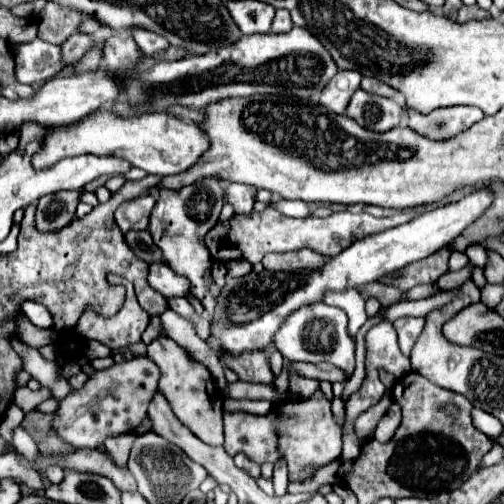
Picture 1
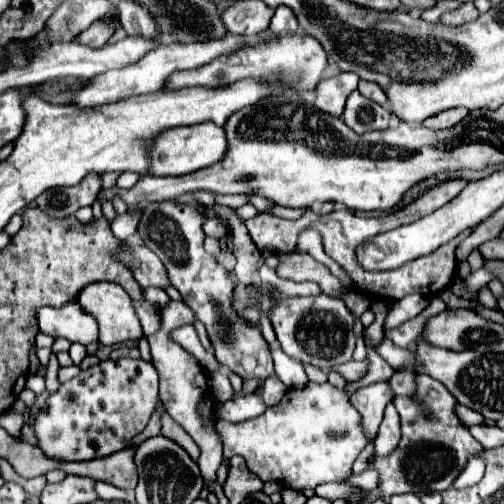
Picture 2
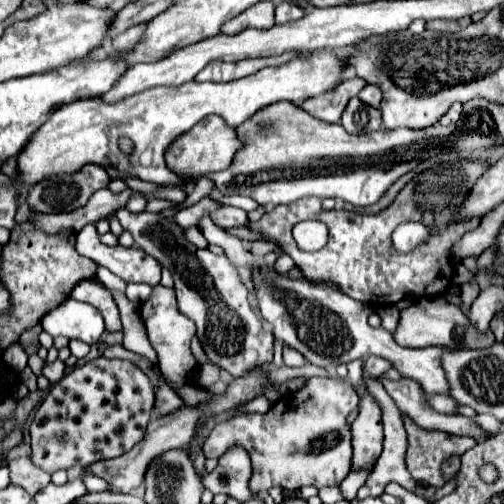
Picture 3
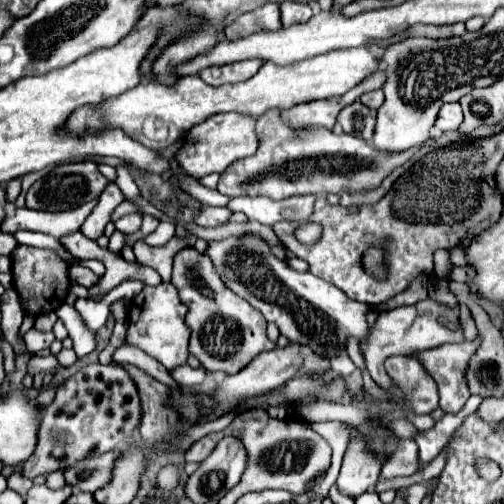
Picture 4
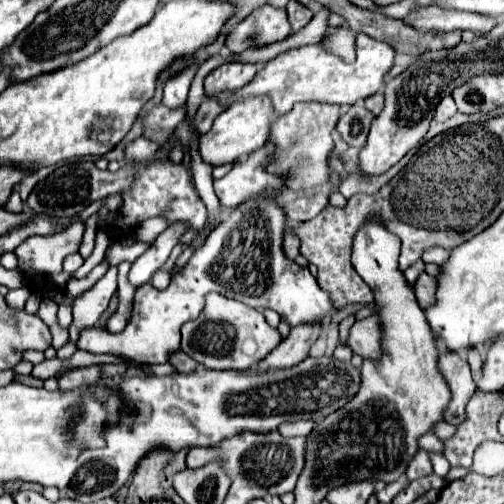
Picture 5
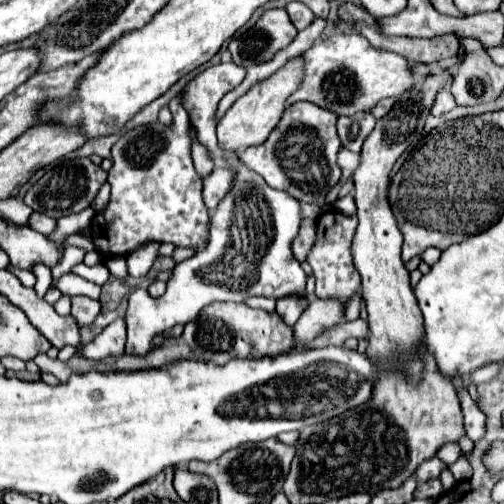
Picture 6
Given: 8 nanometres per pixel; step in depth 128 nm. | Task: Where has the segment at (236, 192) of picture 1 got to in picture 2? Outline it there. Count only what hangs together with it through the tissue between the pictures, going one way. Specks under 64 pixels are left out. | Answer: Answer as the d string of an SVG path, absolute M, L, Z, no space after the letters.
M196 192L194 198L204 202L208 208L212 208L212 212L216 212L218 216L228 220L233 241L233 253L237 259L233 272L240 282L246 285L254 284L253 274L257 270L257 263L261 254L252 242L244 220L238 216L236 208L216 206L216 198L210 192Z

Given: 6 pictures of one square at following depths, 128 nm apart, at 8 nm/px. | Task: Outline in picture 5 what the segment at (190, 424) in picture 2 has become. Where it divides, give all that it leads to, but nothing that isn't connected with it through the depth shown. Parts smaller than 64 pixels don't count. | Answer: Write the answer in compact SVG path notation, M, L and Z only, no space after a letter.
M248 200L238 206L236 212L230 214L228 220L224 220L218 228L214 228L206 242L194 252L194 256L188 260L180 276L174 276L170 286L166 290L158 290L152 284L144 284L136 288L134 296L134 308L132 318L126 324L126 328L118 334L108 334L102 328L86 326L80 330L80 338L76 342L78 350L86 350L90 354L116 354L124 356L142 364L166 364L172 354L180 350L180 326L188 320L194 320L202 308L204 308L204 296L208 292L220 292L222 296L240 300L256 310L274 310L280 314L280 318L290 326L300 324L324 324L324 318L330 318L334 310L338 310L330 298L330 294L320 288L316 278L308 272L308 268L298 266L296 262L290 262L282 252L282 236L286 228L286 216L276 206L276 202L264 202L264 200Z

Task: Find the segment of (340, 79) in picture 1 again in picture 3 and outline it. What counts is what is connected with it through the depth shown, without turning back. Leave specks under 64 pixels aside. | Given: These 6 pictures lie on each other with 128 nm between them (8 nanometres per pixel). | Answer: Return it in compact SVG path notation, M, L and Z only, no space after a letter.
M350 78L350 80L342 80L336 88L312 96L310 100L304 100L300 104L300 108L304 108L308 114L324 120L324 122L338 122L348 100L352 96L356 96L360 92L360 88L364 88L364 80L362 78Z

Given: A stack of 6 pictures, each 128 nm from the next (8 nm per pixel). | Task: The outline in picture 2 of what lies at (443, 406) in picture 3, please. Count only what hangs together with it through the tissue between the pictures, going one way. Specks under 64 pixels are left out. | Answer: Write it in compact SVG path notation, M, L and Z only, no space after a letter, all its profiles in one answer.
M456 406L456 414L460 416L460 420L464 422L464 424L468 424L468 426L482 426L484 424L484 416L482 414L478 414L478 412L474 412L474 410L470 410L470 408L466 408L466 406Z

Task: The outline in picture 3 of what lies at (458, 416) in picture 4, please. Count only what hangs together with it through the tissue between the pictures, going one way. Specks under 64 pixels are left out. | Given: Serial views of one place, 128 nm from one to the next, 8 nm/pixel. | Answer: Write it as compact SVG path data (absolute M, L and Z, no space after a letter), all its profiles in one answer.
M356 358L356 360L352 360L348 364L348 380L354 384L358 396L364 396L366 394L366 390L360 388L360 382L362 382L362 360L360 358Z

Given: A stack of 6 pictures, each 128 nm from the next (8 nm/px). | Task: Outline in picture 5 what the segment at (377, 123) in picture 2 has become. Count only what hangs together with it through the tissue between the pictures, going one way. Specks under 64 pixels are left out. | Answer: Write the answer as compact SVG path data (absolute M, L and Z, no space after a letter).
M358 102L358 104L352 104L350 108L346 108L346 112L340 116L336 128L348 146L362 148L366 144L372 120L374 120L374 114L370 110L366 110L364 104Z

